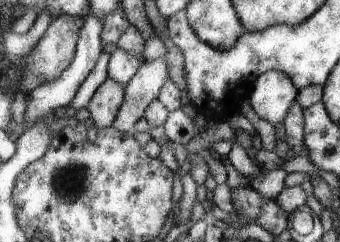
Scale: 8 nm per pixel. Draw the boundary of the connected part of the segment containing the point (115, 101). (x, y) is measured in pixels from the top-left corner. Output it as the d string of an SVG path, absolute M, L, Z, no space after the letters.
M106 78L100 88L94 92L94 97L90 100L86 110L90 112L90 118L94 120L98 128L113 126L114 120L124 102L125 87L112 78Z

